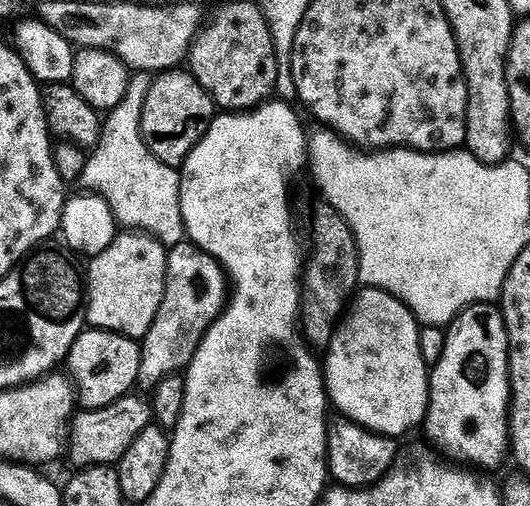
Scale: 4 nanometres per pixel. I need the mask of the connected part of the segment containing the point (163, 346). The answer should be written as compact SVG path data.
M171 248L166 251L163 260L163 294L147 331L137 342L139 363L135 366L135 382L138 385L151 388L164 376L182 371L204 331L220 313L224 275L207 254L195 248L190 249Z

